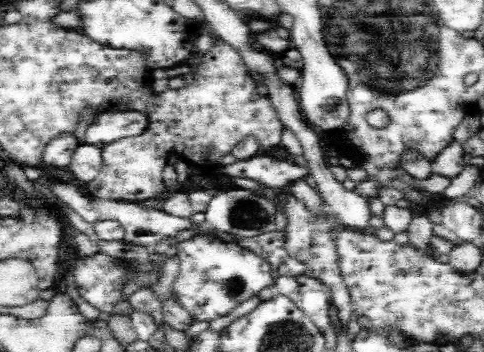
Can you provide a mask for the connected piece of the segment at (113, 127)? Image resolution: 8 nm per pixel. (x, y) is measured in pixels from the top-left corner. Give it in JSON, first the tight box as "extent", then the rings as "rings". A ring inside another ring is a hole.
{"extent":[87,111,149,149],"rings":[[[111,111],[103,113],[95,119],[95,123],[87,131],[87,145],[95,145],[103,149],[103,145],[111,145],[123,137],[135,137],[145,133],[149,125],[147,115],[139,111]]]}

